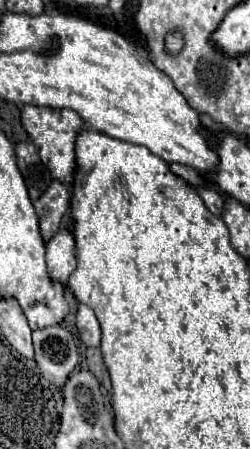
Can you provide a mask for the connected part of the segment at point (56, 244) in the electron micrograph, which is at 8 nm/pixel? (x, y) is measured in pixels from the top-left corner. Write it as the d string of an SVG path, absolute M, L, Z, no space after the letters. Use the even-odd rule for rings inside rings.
M71 227L59 229L57 235L53 235L47 241L47 267L49 277L55 281L67 283L69 275L75 271L77 259L75 259L75 237L71 233Z

